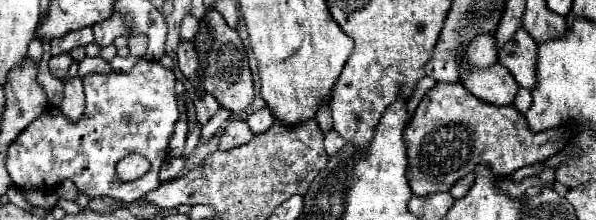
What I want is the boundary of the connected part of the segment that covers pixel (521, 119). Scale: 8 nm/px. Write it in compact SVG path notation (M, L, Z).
M436 83L418 103L414 117L410 119L408 127L404 129L404 141L408 143L408 183L414 195L430 195L438 191L450 191L450 187L462 179L464 175L472 173L478 163L486 163L492 167L496 175L512 175L516 169L546 161L560 153L564 145L572 139L574 127L564 125L556 129L558 135L550 135L550 131L534 133L530 131L526 117L514 105L492 105L480 101L476 95L464 91L462 83Z

